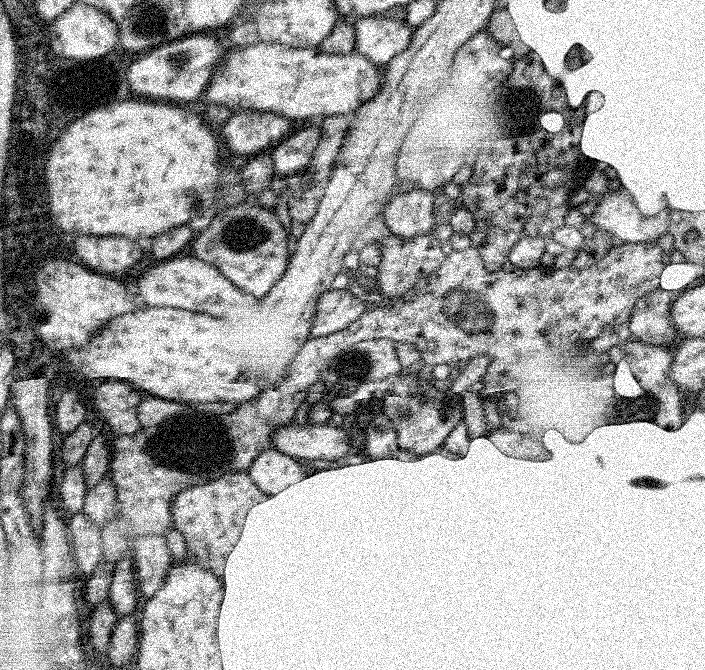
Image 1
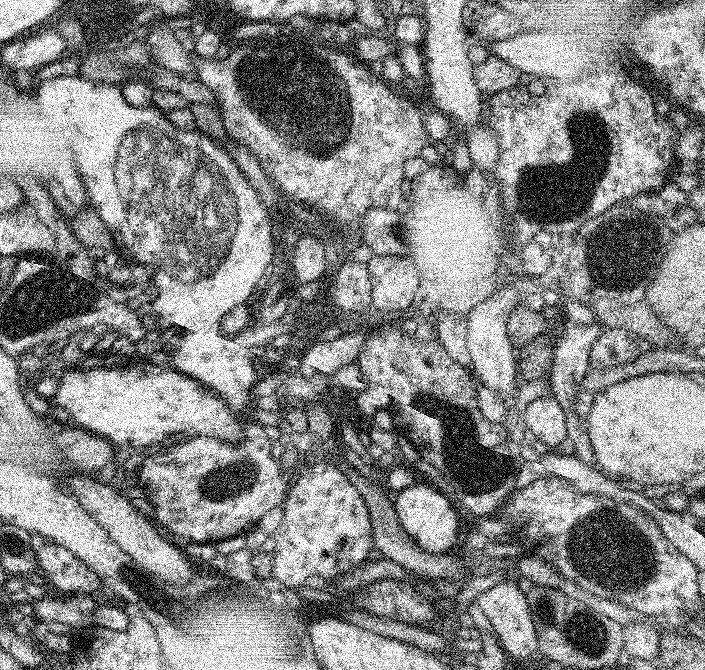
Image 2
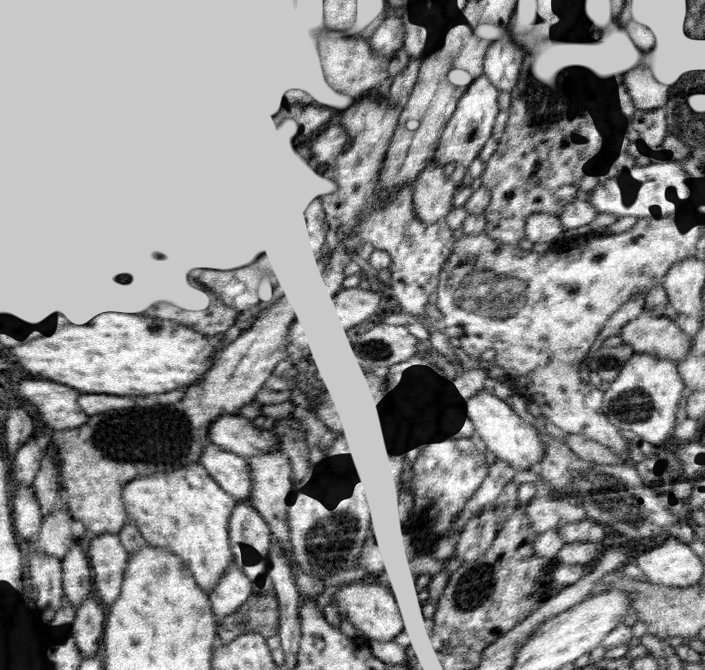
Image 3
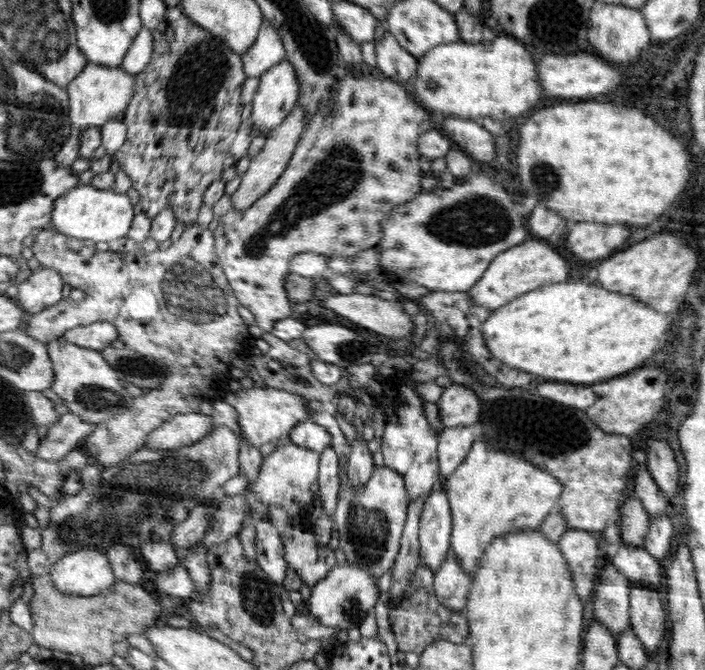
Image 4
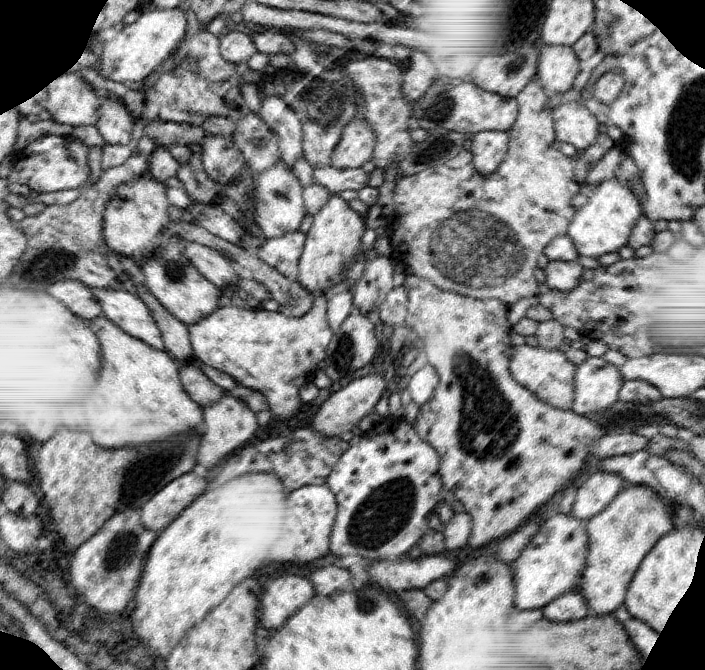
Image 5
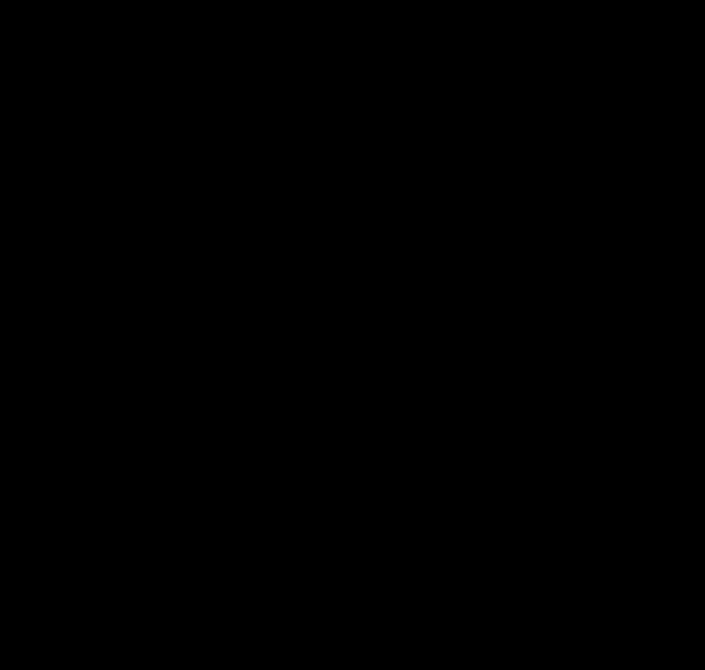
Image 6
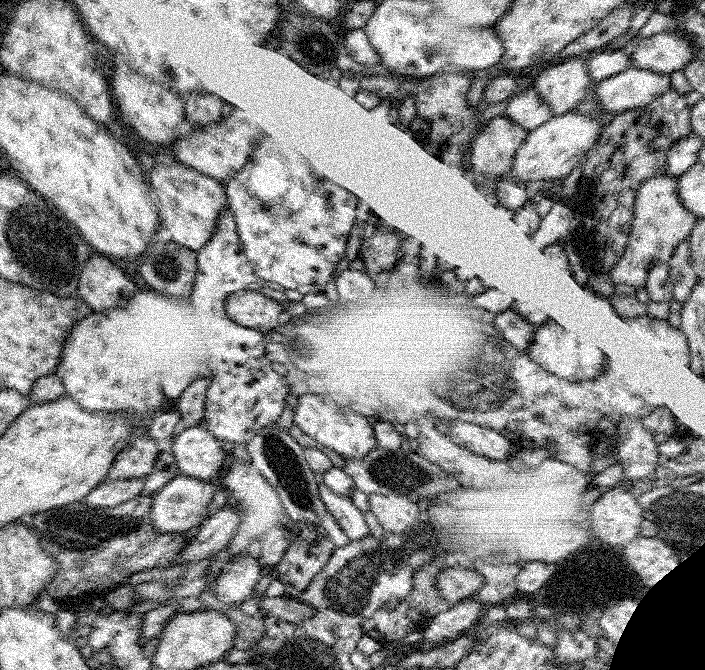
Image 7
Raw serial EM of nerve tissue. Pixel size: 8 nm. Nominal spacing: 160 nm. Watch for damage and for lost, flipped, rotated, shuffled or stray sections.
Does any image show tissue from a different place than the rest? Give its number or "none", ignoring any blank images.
2

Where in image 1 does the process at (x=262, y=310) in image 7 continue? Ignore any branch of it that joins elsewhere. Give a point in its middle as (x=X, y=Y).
(x=339, y=309)

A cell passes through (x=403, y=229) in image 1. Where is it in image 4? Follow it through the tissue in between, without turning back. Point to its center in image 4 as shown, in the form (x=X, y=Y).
(x=259, y=176)

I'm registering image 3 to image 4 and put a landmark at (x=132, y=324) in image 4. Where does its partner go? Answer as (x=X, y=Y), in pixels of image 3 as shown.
(x=575, y=315)

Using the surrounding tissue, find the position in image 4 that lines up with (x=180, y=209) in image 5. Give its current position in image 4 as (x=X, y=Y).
(x=336, y=553)

